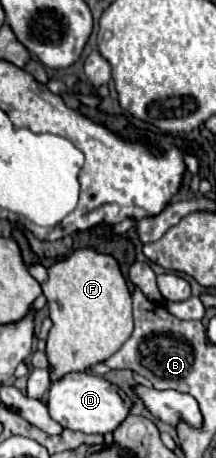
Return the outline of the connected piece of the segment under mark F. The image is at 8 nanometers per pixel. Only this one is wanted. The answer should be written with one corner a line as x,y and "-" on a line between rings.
80,248
64,260
54,262
48,268
48,282
42,284
42,292
48,298
50,318
54,322
46,340
52,380
68,372
84,372
88,366
110,358
132,334
132,296
116,258
110,254
100,254
94,248

